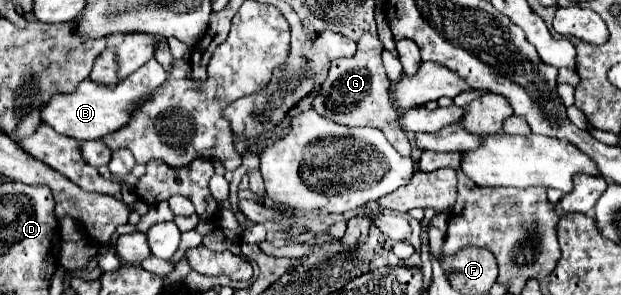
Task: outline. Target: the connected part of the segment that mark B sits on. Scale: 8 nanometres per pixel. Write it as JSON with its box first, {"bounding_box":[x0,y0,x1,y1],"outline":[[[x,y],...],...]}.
{"bounding_box":[40,58,166,140],"outline":[[[150,58],[144,66],[140,66],[134,74],[130,74],[126,80],[118,82],[116,88],[100,88],[96,82],[80,82],[80,86],[72,94],[54,94],[48,104],[40,108],[40,118],[44,124],[52,126],[58,134],[76,138],[76,140],[98,140],[110,132],[120,130],[126,126],[132,118],[134,104],[152,88],[160,86],[166,80],[164,68],[156,62],[156,58]]]}

